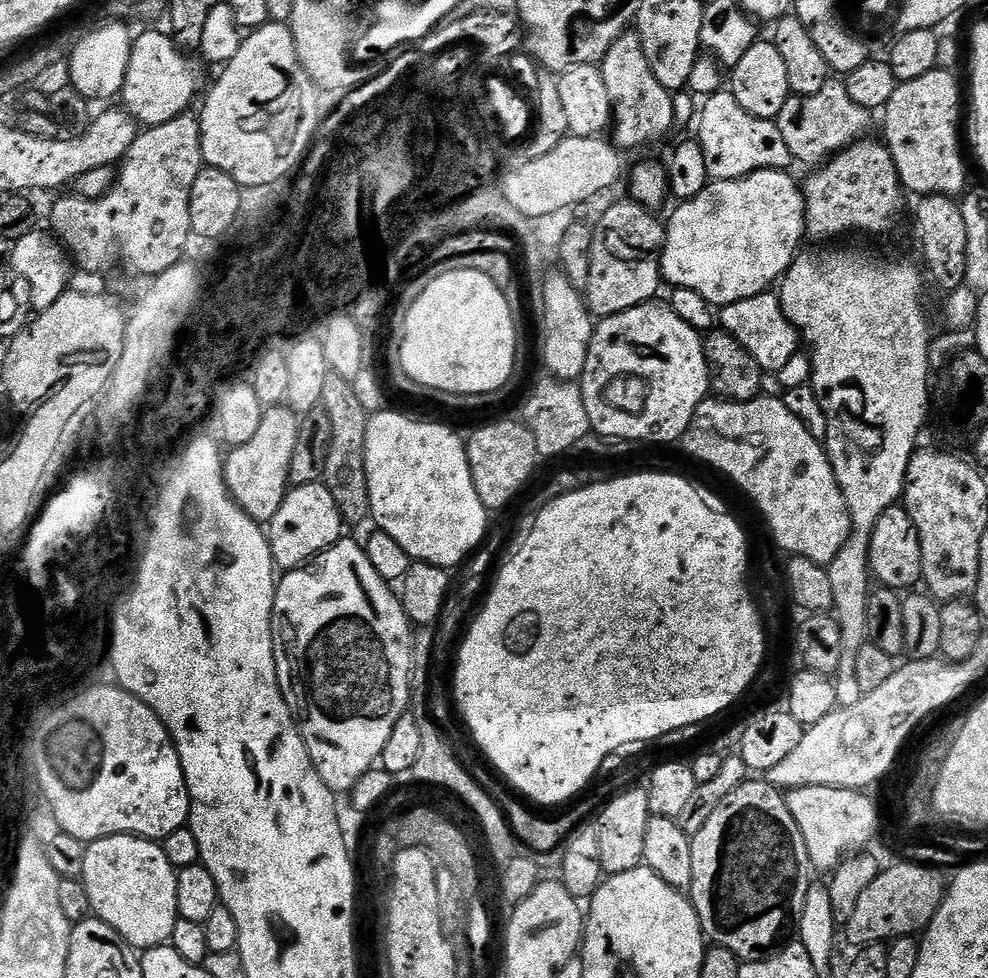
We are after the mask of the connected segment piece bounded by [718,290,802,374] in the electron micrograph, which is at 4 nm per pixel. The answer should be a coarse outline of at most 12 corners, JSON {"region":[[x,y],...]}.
{"region":[[772,290],[723,305],[718,324],[765,373],[798,355],[799,332]]}

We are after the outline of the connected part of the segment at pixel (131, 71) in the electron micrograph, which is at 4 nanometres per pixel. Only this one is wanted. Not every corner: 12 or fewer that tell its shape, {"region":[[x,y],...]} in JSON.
{"region":[[167,31],[132,41],[123,107],[170,122],[199,97],[200,72]]}

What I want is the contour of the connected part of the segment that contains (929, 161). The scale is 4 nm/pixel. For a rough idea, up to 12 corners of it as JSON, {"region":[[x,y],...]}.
{"region":[[897,83],[883,143],[917,197],[965,191],[960,84]]}

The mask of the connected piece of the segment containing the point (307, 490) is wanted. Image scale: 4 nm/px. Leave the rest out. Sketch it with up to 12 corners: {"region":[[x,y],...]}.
{"region":[[324,483],[295,485],[266,524],[280,570],[303,568],[345,528]]}

